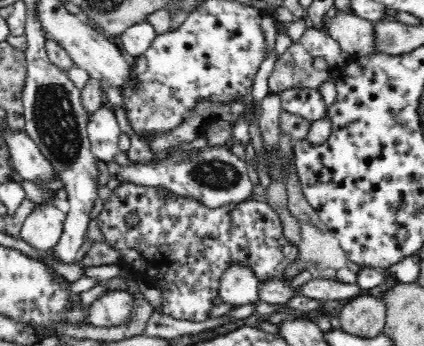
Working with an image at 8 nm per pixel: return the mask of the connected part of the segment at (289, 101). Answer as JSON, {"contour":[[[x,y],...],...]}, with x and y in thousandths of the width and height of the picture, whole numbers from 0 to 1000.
{"contour":[[[684,249],[653,269],[663,312],[679,329],[705,329],[731,350],[778,344],[776,306],[752,260],[719,249]]]}

